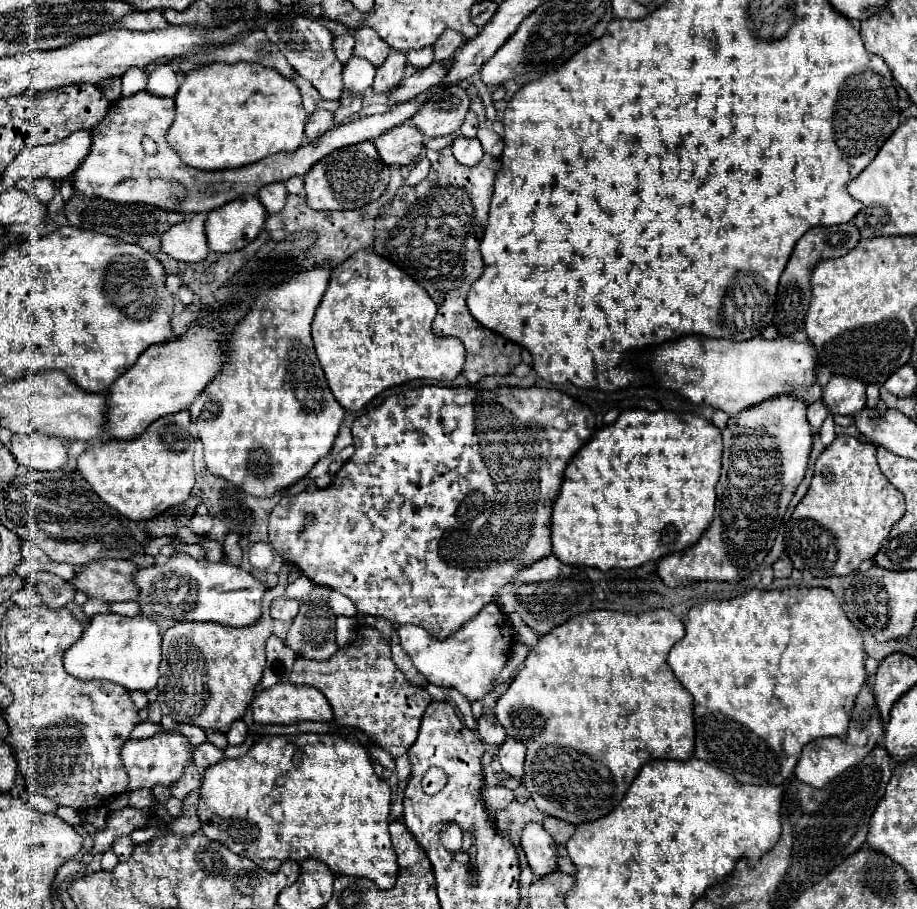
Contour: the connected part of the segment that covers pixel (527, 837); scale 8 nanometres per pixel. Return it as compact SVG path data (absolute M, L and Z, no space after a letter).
M526 824L520 836L520 846L526 854L528 866L536 876L544 876L546 872L556 870L556 844L554 838L550 838L550 834L542 828L542 824Z

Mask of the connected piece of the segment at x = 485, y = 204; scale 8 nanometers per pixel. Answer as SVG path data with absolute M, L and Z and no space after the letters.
M450 146L440 150L440 154L442 154L440 160L436 164L432 164L430 174L422 182L418 182L416 186L406 186L406 184L400 186L394 200L382 208L380 216L376 218L376 226L374 226L374 238L376 238L374 252L384 256L398 268L402 268L410 278L414 278L432 296L432 300L438 306L438 314L432 322L432 330L438 336L456 336L464 342L468 362L464 364L462 374L468 382L478 382L480 378L492 376L492 374L506 376L514 370L514 366L518 366L522 362L522 356L520 356L522 346L484 328L480 322L476 322L476 318L468 312L468 306L466 306L468 290L484 272L484 260L480 256L480 240L484 236L484 228L486 228L486 220L488 220L498 158L492 158L486 154L478 166L466 168L454 158Z

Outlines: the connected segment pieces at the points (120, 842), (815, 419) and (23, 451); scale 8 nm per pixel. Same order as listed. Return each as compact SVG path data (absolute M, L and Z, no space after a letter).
M128 836L118 838L118 840L112 844L112 850L116 852L116 856L118 856L118 860L120 860L120 862L124 862L124 860L128 860L128 858L130 858L132 848L134 848L134 844L132 844L132 840L130 840Z
M818 400L818 402L814 402L814 404L808 406L808 422L810 422L810 426L812 426L812 432L818 432L820 426L822 426L822 422L824 422L826 416L830 414L828 406L822 404L822 402L824 402L824 400Z
M42 432L16 434L10 452L20 466L28 470L62 470L68 462L68 444L64 438L46 436Z

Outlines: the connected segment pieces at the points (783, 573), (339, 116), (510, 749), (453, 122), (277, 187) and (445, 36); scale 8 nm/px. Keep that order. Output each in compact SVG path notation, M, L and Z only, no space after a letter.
M778 558L772 564L772 568L774 568L774 578L788 578L792 572L792 564L788 558Z
M342 96L340 98L340 108L334 112L334 124L344 124L346 118L352 118L358 114L362 108L362 96Z
M506 738L504 744L498 748L498 762L502 764L502 770L512 778L522 778L524 756L526 756L524 744L514 738Z
M456 84L438 88L438 100L422 102L418 112L412 116L412 122L428 138L448 136L460 130L468 104L470 98L464 88Z
M274 182L274 184L268 184L266 188L262 188L258 192L258 200L262 200L264 208L268 214L274 214L274 212L280 212L286 204L286 186L284 182Z
M454 30L442 32L442 34L438 36L438 40L434 42L434 46L432 46L432 48L434 48L434 60L436 60L436 62L450 60L452 54L454 54L454 50L462 44L462 40L464 40L464 36L458 34L458 32L454 32Z

